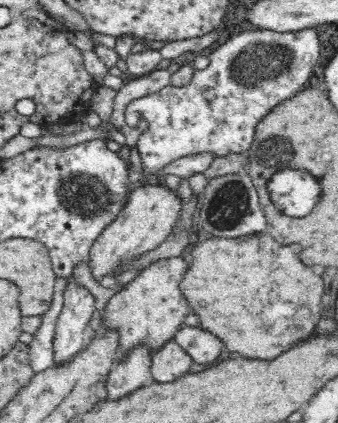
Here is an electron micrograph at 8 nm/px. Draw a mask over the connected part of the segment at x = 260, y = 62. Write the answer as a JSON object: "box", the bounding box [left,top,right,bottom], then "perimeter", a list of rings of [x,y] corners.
{"box":[125,27,320,173],"perimeter":[[[316,27],[302,29],[294,33],[280,33],[268,29],[240,31],[230,37],[224,45],[210,53],[210,65],[195,70],[188,84],[174,86],[172,83],[158,93],[145,95],[129,101],[125,107],[125,123],[132,129],[138,127],[140,117],[146,119],[146,129],[142,131],[136,149],[146,173],[156,173],[169,161],[189,155],[209,153],[216,160],[222,157],[238,156],[250,147],[258,121],[262,121],[282,99],[288,99],[302,91],[304,83],[312,83],[312,69],[318,62],[320,53],[320,33]]]}

